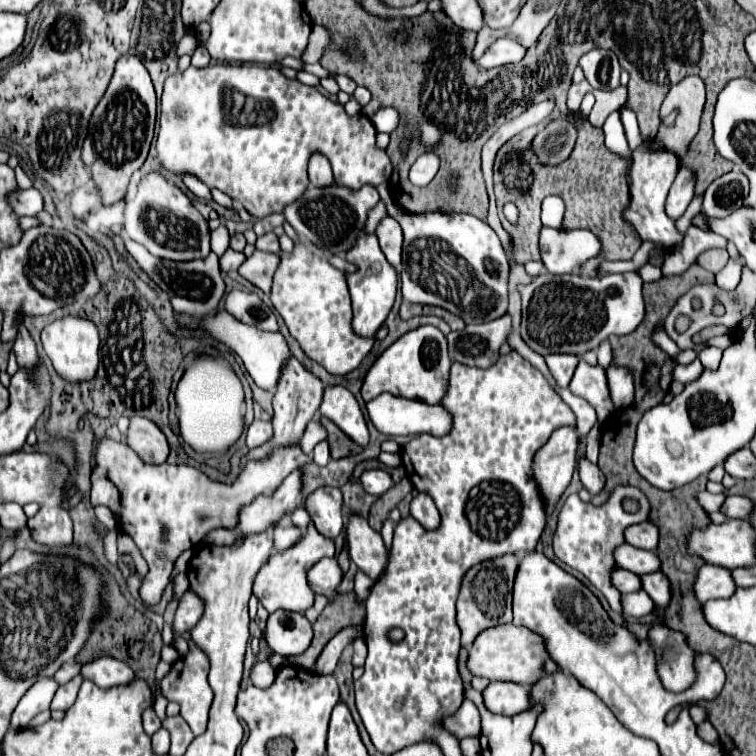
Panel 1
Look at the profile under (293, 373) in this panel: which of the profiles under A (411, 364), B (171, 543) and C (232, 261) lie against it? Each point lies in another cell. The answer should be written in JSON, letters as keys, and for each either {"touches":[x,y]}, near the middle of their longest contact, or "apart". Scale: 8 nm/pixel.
{"A":"apart","B":{"touches":[269,455]},"C":"apart"}

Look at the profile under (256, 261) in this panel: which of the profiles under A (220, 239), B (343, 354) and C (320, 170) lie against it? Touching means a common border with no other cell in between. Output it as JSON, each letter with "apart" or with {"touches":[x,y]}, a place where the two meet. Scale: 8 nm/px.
{"A":"apart","B":{"touches":[274,272]},"C":"apart"}

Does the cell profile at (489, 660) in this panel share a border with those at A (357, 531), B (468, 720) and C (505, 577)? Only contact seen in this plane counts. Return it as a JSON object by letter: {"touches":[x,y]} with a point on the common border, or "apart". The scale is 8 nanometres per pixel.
{"A":"apart","B":"apart","C":{"touches":[487,629]}}

